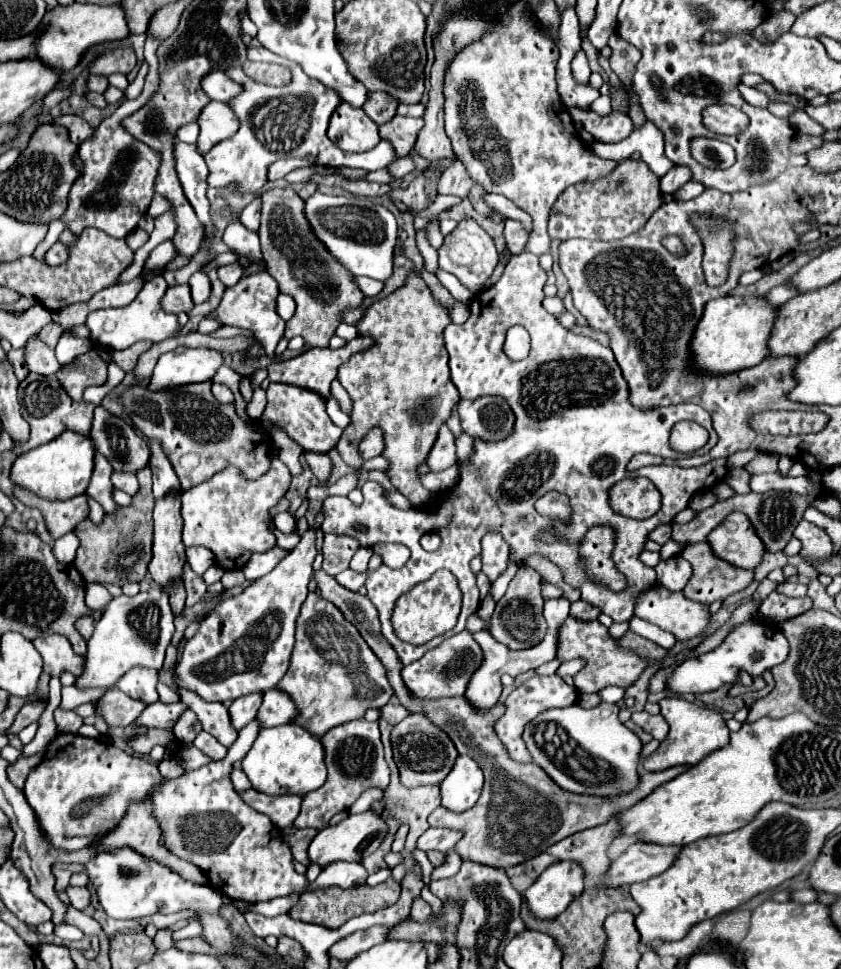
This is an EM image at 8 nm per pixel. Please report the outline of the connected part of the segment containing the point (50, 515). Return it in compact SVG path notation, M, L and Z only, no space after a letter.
M18 485L14 486L13 494L23 504L37 508L43 513L47 527L49 527L49 531L55 539L67 535L83 519L89 517L87 495L79 495L79 497L73 497L73 499L67 499L67 501L47 501Z

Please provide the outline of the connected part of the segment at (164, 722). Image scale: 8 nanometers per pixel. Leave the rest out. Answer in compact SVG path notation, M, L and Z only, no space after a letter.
M157 701L155 705L149 705L149 707L141 713L141 717L137 719L137 723L143 725L143 727L171 729L185 709L187 709L187 705L185 705L183 701L171 703L171 705L165 705L165 703Z

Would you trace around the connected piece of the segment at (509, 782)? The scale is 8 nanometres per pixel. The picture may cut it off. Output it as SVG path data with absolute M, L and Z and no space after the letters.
M325 571L315 573L315 579L319 585L321 597L341 609L345 619L359 629L361 637L367 641L367 645L379 657L379 661L387 669L387 679L393 687L395 697L399 699L399 703L405 709L409 709L411 713L425 715L435 727L443 729L451 737L459 755L469 755L483 767L485 787L483 787L481 799L477 801L477 805L473 809L463 811L463 813L451 813L449 809L437 807L429 815L431 827L459 829L465 833L463 839L455 845L455 851L463 859L471 859L471 861L477 861L483 865L493 865L499 869L519 865L521 861L527 861L527 859L543 853L545 849L549 849L551 845L559 843L561 839L565 839L573 833L579 833L583 829L597 827L597 825L611 821L615 817L615 813L629 809L629 805L635 805L639 799L647 797L655 787L671 781L673 777L677 777L685 771L685 767L671 767L671 769L659 771L659 773L643 773L637 789L631 793L623 793L619 797L575 795L575 793L567 793L567 791L559 789L559 785L555 785L555 781L551 781L551 777L547 777L547 773L543 773L543 769L539 769L539 765L535 765L535 763L519 765L517 761L509 759L507 751L503 749L501 741L497 739L497 735L493 731L493 725L499 719L499 715L503 715L505 705L493 705L487 713L475 713L475 709L471 709L471 703L467 703L467 697L451 697L451 699L443 697L443 699L435 699L435 701L419 701L417 697L411 697L407 685L403 685L403 679L401 679L403 667L399 665L399 657L395 657L393 645L389 645L389 641L383 641L381 621L379 621L379 613L377 613L375 605L367 597L341 587Z

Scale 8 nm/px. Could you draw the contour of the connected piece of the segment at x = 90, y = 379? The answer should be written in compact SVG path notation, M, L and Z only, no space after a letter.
M89 351L83 355L83 365L69 363L67 367L61 367L55 375L63 389L73 397L73 401L83 401L83 391L87 387L105 385L107 367L95 351Z

